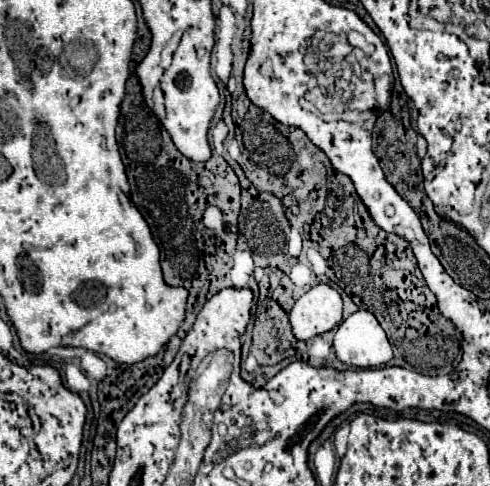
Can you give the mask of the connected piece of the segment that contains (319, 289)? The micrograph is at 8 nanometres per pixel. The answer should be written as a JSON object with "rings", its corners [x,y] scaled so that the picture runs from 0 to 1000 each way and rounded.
{"rings":[[[645,584],[616,605],[592,638],[596,683],[608,700],[629,700],[678,679],[698,658],[698,613],[669,584]]]}

